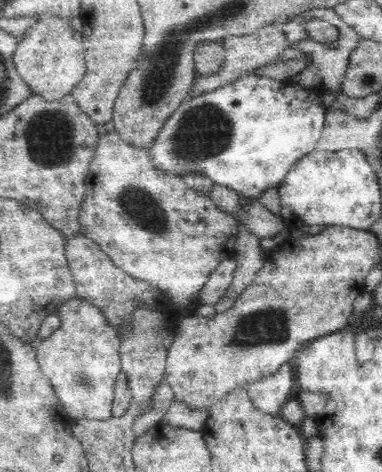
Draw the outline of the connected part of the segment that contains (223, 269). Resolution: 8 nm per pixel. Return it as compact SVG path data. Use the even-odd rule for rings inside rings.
M236 259L222 261L211 273L198 294L201 304L215 305L226 294L233 281Z

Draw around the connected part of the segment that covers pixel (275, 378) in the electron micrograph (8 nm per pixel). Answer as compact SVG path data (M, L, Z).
M285 362L272 376L252 382L247 392L260 412L278 415L281 408L289 401L296 372L292 362Z

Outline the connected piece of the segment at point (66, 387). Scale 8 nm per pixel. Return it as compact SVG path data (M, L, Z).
M75 295L60 304L56 310L60 317L60 328L48 338L36 345L36 358L44 376L52 384L52 388L63 406L64 412L74 420L89 418L90 420L108 420L112 416L112 403L115 387L122 371L120 356L120 336L115 328L107 323L104 315L91 302Z

